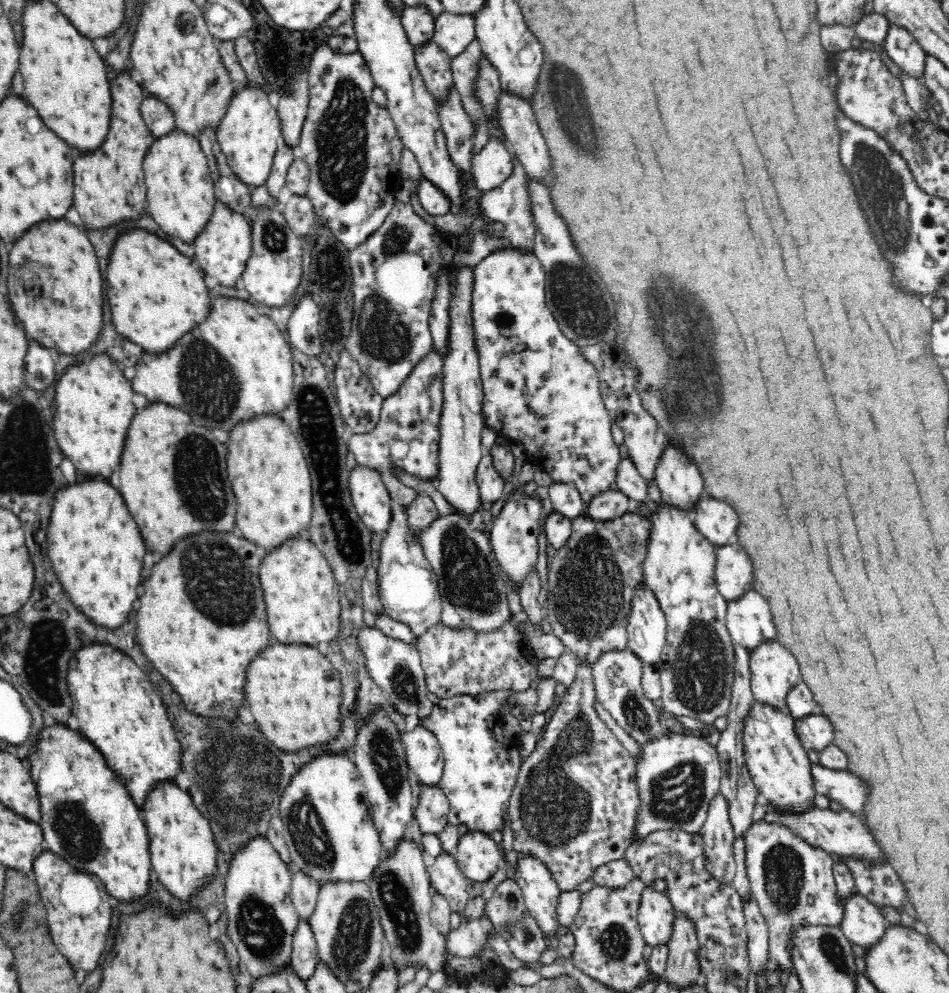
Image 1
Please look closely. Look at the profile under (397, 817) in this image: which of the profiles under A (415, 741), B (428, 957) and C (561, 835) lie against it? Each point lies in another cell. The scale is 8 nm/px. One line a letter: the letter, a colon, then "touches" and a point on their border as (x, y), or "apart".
A: touches (405, 758)
B: touches (395, 851)
C: apart

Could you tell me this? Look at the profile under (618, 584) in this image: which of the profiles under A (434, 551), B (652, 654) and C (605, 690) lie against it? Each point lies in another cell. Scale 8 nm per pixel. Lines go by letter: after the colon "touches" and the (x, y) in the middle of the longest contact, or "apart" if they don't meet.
A: apart
B: touches (629, 615)
C: touches (608, 651)

